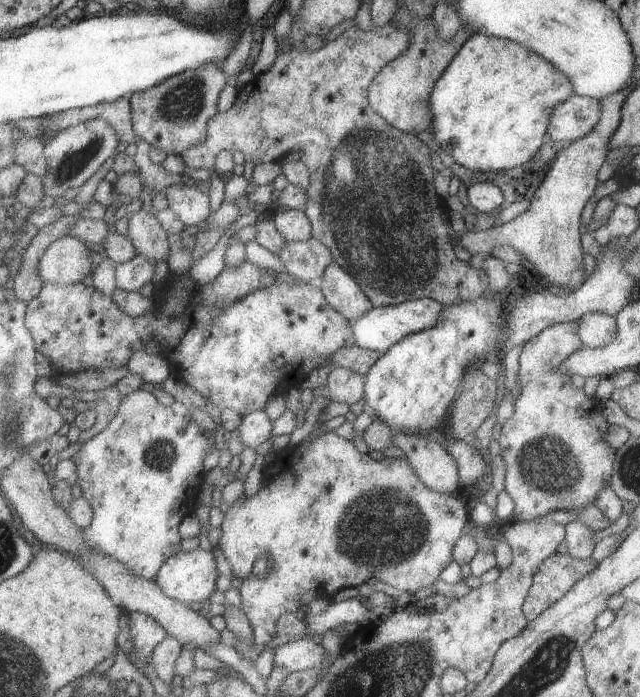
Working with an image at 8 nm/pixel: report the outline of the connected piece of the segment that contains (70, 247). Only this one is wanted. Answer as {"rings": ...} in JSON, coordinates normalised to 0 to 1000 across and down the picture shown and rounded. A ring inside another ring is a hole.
{"rings":[[[113,337],[92,341],[64,370],[64,399],[73,407],[130,406],[133,396],[148,390],[145,362],[139,350]]]}

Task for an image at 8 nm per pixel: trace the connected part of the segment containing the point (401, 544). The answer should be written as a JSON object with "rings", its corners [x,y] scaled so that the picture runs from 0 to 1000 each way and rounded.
{"rings":[[[495,603],[483,626],[470,631],[467,637],[456,644],[444,643],[433,647],[427,661],[411,671],[409,699],[391,714],[377,713],[359,725],[350,740],[350,747],[344,755],[347,770],[342,780],[348,786],[348,795],[355,798],[358,809],[364,815],[366,826],[372,826],[378,834],[392,826],[392,816],[398,803],[408,796],[422,798],[428,806],[436,809],[436,815],[448,815],[448,844],[445,844],[445,858],[452,855],[467,855],[473,849],[495,848],[505,858],[519,858],[530,848],[542,844],[563,844],[580,831],[589,831],[616,844],[619,848],[647,852],[652,846],[673,842],[688,832],[694,819],[708,809],[708,789],[714,778],[719,778],[720,769],[725,768],[727,752],[730,752],[730,735],[727,726],[719,717],[719,709],[702,710],[680,703],[673,703],[661,693],[661,689],[652,683],[636,656],[630,651],[628,657],[614,656],[597,657],[598,660],[583,660],[564,640],[555,640],[552,634],[523,623],[523,617],[498,623],[497,617],[508,607]]]}

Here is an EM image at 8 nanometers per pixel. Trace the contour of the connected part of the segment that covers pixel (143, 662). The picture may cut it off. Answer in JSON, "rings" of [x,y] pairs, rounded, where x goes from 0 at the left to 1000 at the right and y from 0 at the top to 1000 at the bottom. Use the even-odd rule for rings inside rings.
{"rings":[[[202,878],[203,901],[208,912],[208,941],[202,948],[217,964],[230,961],[238,950],[239,934],[266,911],[242,887],[220,878]]]}

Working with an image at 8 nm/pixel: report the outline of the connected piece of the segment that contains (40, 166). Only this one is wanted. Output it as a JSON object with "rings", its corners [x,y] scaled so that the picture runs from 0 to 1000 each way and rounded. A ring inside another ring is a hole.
{"rings":[[[44,194],[27,198],[23,204],[23,234],[36,238],[45,250],[67,254],[77,247],[77,235],[70,227],[70,205],[63,197]]]}

